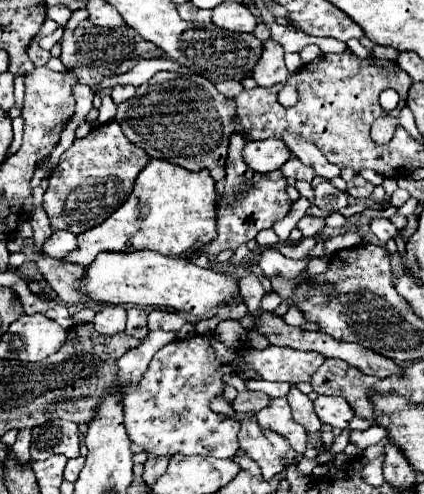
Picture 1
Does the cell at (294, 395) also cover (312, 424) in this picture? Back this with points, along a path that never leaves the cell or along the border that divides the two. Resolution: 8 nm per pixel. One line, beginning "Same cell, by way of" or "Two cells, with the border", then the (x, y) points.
Same cell, by way of (304, 410)

